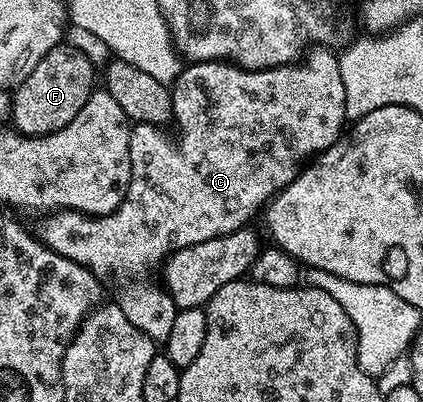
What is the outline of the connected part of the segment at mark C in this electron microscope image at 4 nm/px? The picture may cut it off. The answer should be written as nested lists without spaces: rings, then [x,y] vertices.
[[[314,46],[314,49],[312,49],[302,61],[299,59],[297,62],[275,66],[273,68],[239,68],[237,64],[233,62],[227,62],[225,60],[204,60],[201,62],[187,63],[185,67],[183,67],[182,73],[178,76],[178,79],[172,88],[172,95],[174,97],[173,119],[176,121],[176,124],[178,120],[178,128],[180,131],[182,131],[182,133],[180,133],[178,136],[178,144],[173,140],[172,137],[169,136],[168,133],[166,133],[166,130],[163,130],[157,124],[143,124],[141,122],[135,123],[130,129],[130,185],[128,186],[126,197],[124,198],[124,202],[121,204],[121,206],[119,206],[119,208],[112,214],[108,214],[107,216],[85,216],[82,212],[56,212],[47,215],[45,219],[43,219],[46,221],[44,221],[42,224],[42,232],[40,231],[40,239],[42,243],[47,244],[47,246],[50,247],[50,249],[56,254],[60,254],[64,258],[72,258],[72,262],[84,265],[84,267],[86,267],[89,272],[93,272],[94,275],[99,278],[105,278],[107,281],[109,281],[108,279],[130,280],[133,278],[133,276],[144,275],[145,272],[153,266],[153,264],[161,265],[163,261],[165,261],[166,257],[171,256],[171,254],[174,252],[178,252],[181,250],[181,248],[187,248],[188,246],[199,244],[205,240],[211,240],[217,236],[227,236],[236,230],[247,227],[247,225],[251,223],[250,219],[252,219],[253,216],[257,214],[257,212],[259,215],[259,213],[265,209],[266,205],[269,204],[270,200],[274,195],[276,195],[276,193],[278,193],[280,190],[284,190],[284,186],[288,186],[295,178],[297,178],[299,172],[302,171],[307,161],[317,156],[320,152],[327,152],[331,146],[333,146],[334,143],[336,143],[336,141],[344,135],[344,129],[348,124],[346,119],[346,103],[344,102],[344,78],[340,78],[340,62],[338,61],[338,56],[335,55],[335,53],[330,53],[330,51],[331,49],[326,46]]]

